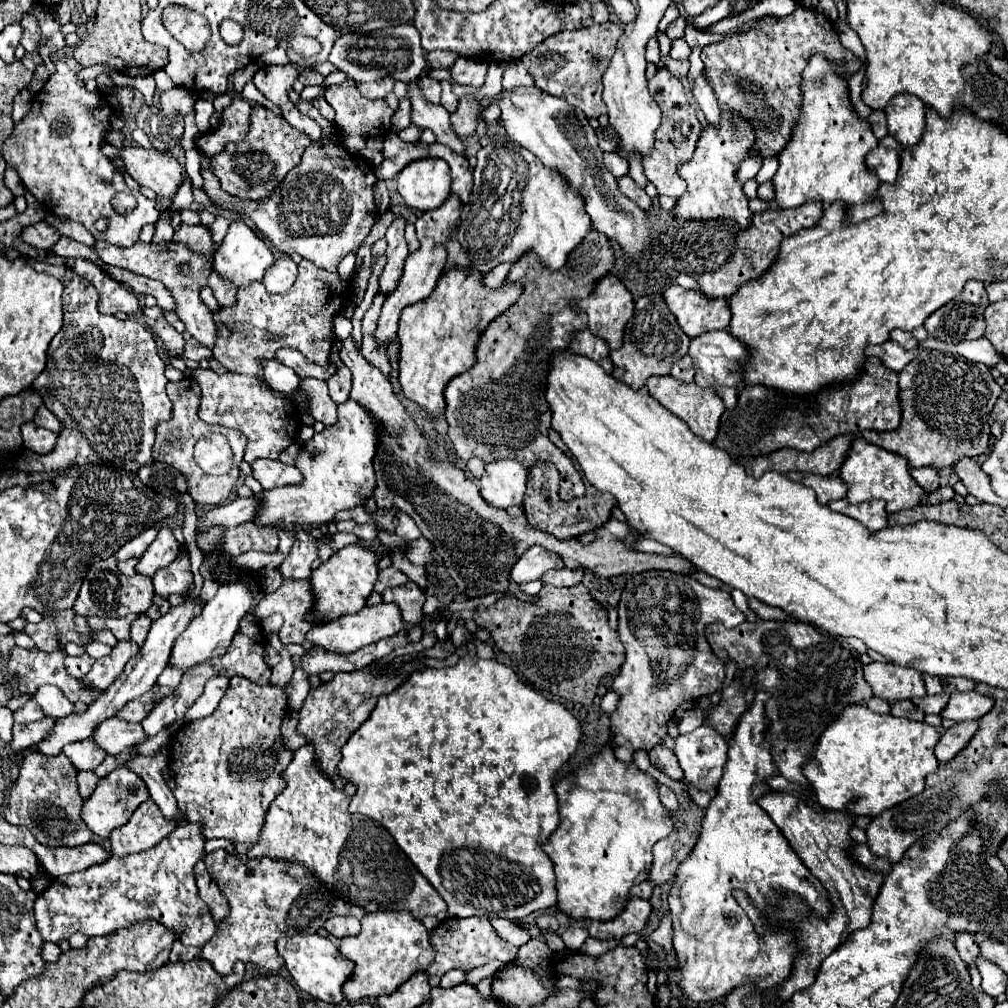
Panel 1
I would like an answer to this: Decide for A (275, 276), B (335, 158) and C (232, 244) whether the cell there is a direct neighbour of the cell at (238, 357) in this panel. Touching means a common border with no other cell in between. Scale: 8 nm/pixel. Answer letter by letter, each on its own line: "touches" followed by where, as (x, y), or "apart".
A: touches (284, 292)
B: touches (319, 265)
C: touches (250, 283)

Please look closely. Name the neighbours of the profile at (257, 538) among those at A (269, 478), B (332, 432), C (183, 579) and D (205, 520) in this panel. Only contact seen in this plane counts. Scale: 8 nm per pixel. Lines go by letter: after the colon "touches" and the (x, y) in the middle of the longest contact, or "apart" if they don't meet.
A: apart
B: touches (263, 526)
C: apart
D: touches (237, 525)

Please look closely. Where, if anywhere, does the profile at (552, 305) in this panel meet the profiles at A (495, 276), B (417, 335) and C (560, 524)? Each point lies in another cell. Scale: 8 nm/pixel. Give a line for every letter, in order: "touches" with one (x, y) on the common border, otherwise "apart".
A: touches (509, 271)
B: touches (478, 340)
C: touches (544, 461)

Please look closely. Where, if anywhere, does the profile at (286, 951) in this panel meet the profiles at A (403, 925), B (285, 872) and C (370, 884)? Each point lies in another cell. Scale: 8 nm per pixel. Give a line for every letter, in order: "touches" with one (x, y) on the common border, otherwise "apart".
A: touches (351, 973)
B: touches (288, 935)
C: apart

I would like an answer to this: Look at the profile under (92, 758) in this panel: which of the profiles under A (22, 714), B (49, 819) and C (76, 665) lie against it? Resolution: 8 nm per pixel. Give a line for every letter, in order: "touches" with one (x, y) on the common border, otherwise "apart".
A: apart
B: touches (69, 760)
C: apart

